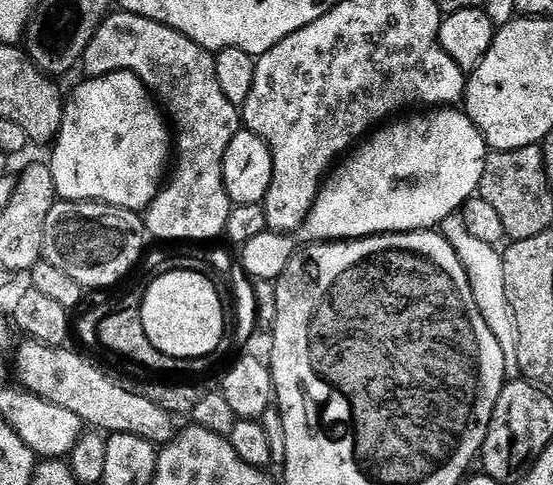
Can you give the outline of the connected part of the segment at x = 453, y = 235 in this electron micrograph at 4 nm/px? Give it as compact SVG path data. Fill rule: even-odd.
M457 220L450 221L444 227L443 233L445 239L451 244L451 248L455 248L455 252L467 272L469 283L471 284L471 292L475 296L475 304L479 308L483 320L491 328L495 340L499 340L505 359L512 359L515 354L513 346L515 323L511 312L511 304L507 300L507 288L505 287L505 277L503 276L505 260L502 251L500 249L497 251L491 243L484 242L479 235L472 234L467 227L460 226Z

